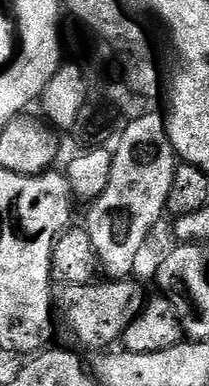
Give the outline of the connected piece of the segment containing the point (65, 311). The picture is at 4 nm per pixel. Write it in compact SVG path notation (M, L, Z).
M95 280L87 286L62 286L56 298L56 326L65 345L79 351L106 352L121 343L122 333L136 320L148 301L148 293L135 280Z

